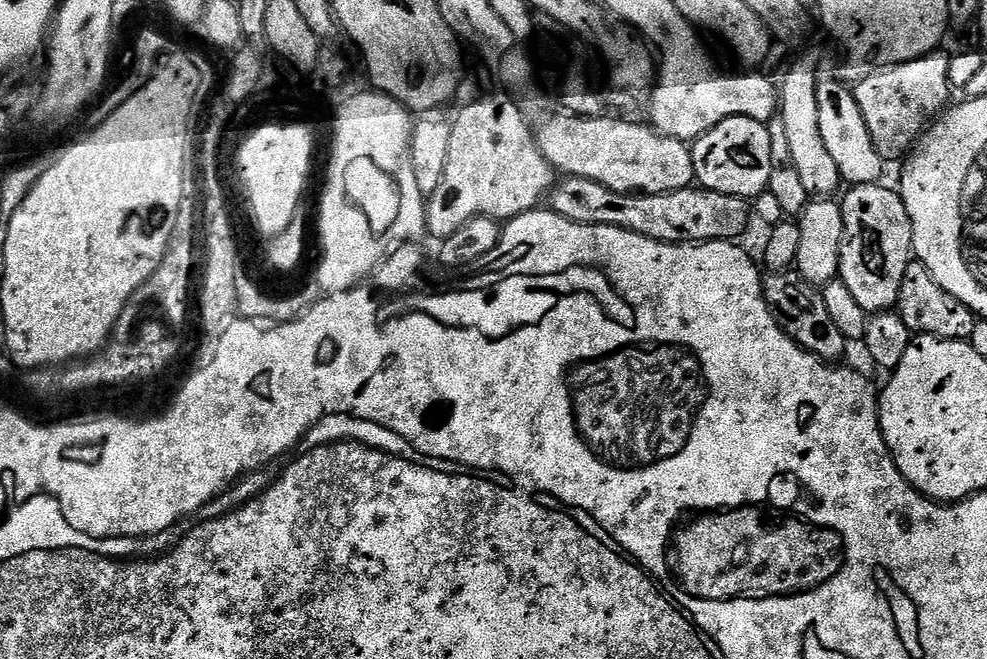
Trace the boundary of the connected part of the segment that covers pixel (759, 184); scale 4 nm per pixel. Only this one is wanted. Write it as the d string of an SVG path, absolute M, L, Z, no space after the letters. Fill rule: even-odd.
M735 116L718 122L704 136L699 136L691 145L694 158L696 184L701 189L718 194L741 196L752 202L768 191L772 159L770 158L770 134L768 124L754 118Z

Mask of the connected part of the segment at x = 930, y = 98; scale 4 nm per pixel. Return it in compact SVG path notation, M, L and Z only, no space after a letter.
M933 50L917 60L877 67L854 84L858 110L862 110L866 130L870 130L874 150L884 161L903 161L929 125L945 111L950 93L948 62L947 55Z

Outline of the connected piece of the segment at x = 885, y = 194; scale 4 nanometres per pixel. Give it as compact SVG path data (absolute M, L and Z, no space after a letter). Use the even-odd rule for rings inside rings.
M883 183L858 184L849 187L843 193L844 200L840 209L844 215L844 229L842 230L842 250L840 251L839 279L854 294L858 306L869 314L886 312L897 307L902 286L902 274L906 274L906 266L913 259L912 251L912 223L910 214L906 214L906 206L902 202L899 191L895 187L883 188Z

